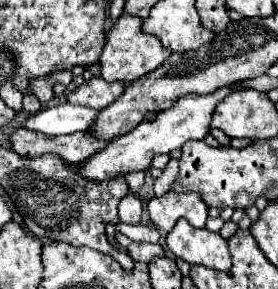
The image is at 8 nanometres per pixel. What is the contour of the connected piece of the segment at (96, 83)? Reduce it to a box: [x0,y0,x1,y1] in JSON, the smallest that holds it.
[67,77,127,109]

